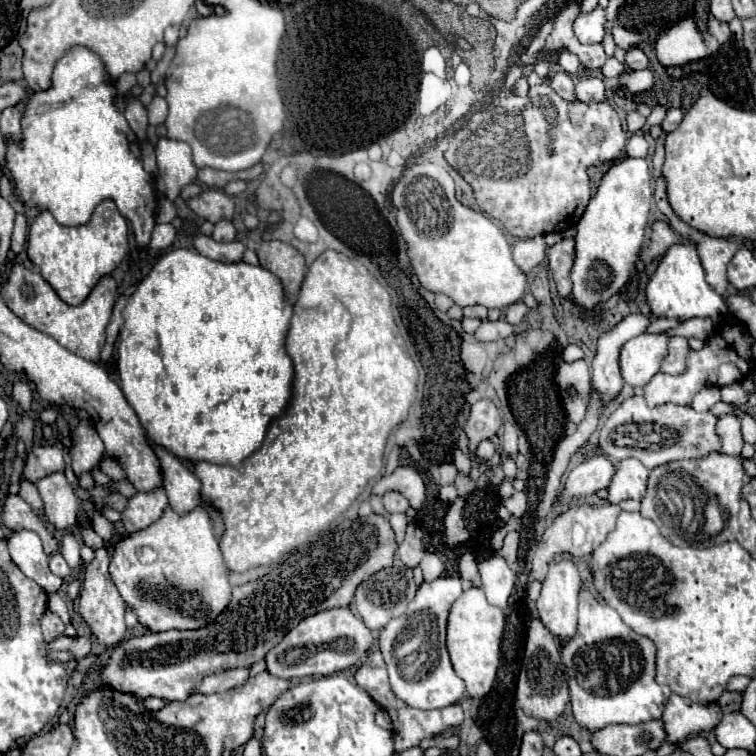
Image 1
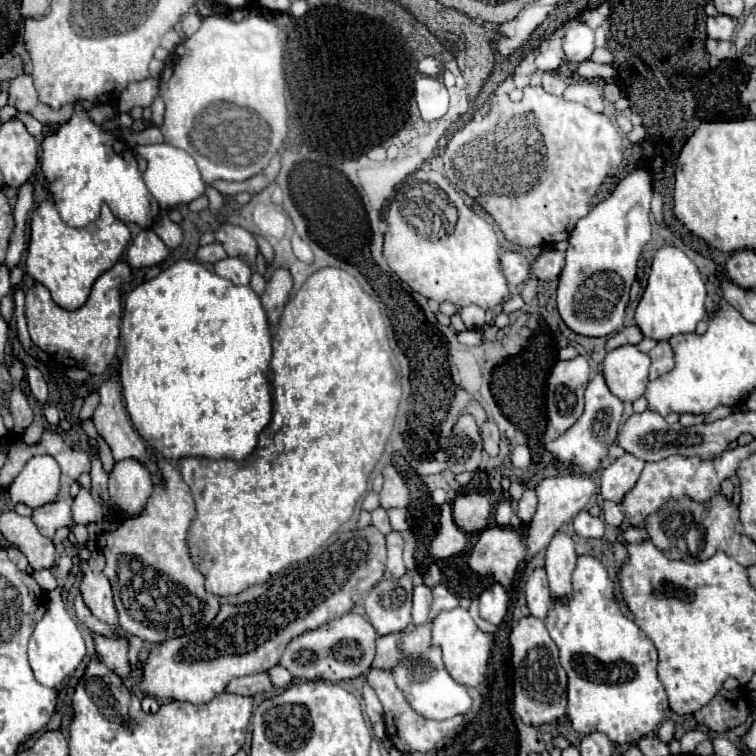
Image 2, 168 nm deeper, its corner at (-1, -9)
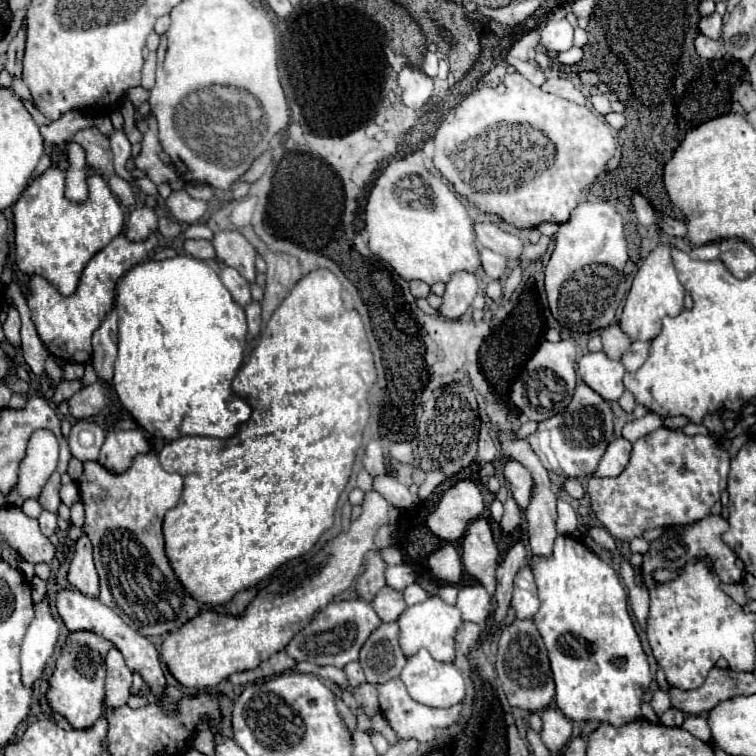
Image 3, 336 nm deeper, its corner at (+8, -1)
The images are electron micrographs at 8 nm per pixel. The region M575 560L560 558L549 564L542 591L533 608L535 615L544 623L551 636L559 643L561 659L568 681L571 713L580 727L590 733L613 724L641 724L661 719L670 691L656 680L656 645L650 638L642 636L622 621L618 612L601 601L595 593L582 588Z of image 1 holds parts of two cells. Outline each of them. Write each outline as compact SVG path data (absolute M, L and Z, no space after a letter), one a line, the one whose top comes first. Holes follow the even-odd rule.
M560 558L551 562L547 569L547 576L541 581L540 597L533 606L534 609L538 608L535 615L544 623L544 626L560 646L569 642L569 640L573 640L577 633L579 592L582 589L578 571L574 559Z
M586 588L579 592L577 633L573 640L559 647L568 681L571 713L580 727L590 733L613 724L641 724L661 719L670 691L656 680L656 645L622 621L618 612Z

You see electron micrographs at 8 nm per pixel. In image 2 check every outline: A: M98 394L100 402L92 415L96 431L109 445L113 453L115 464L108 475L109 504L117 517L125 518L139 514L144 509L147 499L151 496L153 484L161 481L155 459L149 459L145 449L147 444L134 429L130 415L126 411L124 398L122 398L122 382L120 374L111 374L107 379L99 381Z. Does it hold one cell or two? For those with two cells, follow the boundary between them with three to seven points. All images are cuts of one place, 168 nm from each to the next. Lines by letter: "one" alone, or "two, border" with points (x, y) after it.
A: two, border (116, 461), (127, 457), (134, 457), (140, 460), (150, 473), (154, 483)

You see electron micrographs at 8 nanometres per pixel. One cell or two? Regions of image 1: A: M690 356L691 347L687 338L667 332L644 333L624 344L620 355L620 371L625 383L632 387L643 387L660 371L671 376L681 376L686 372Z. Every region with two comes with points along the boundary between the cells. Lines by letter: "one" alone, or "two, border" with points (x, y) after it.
A: two, border (674, 336), (669, 341), (668, 351), (661, 360), (661, 370)

